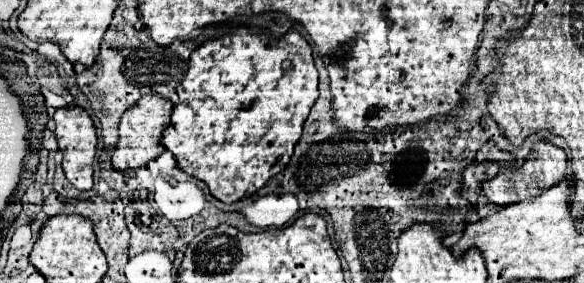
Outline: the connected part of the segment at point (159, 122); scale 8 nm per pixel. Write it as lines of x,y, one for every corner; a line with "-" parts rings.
145,95
143,99
137,101
137,105
125,111
125,115
119,121
119,141
111,157
113,167
119,171
137,169
137,167
145,167
151,159
161,155
165,151
165,147
161,145
161,135
165,127
171,123
171,111
173,111
173,103
157,95

